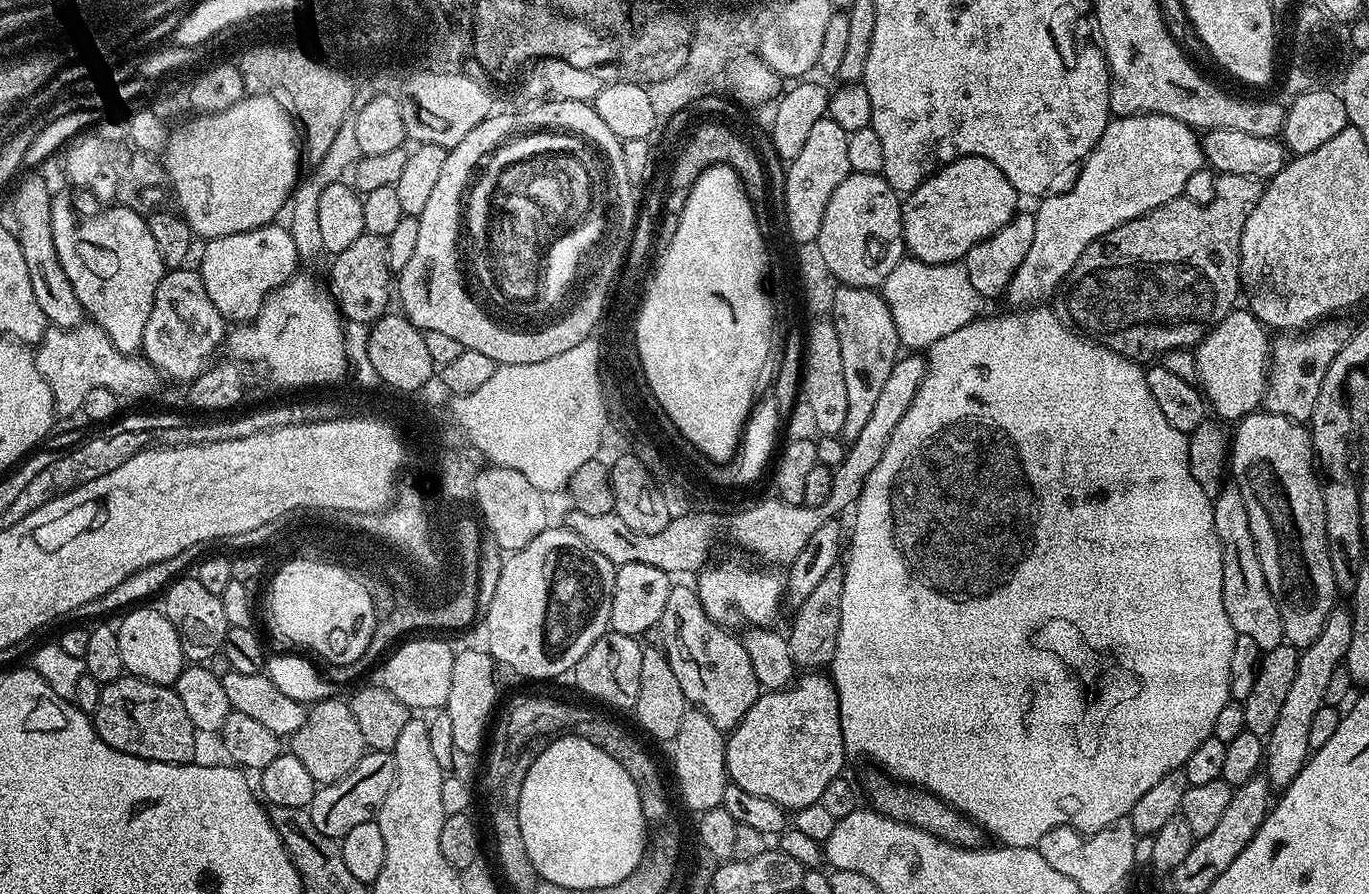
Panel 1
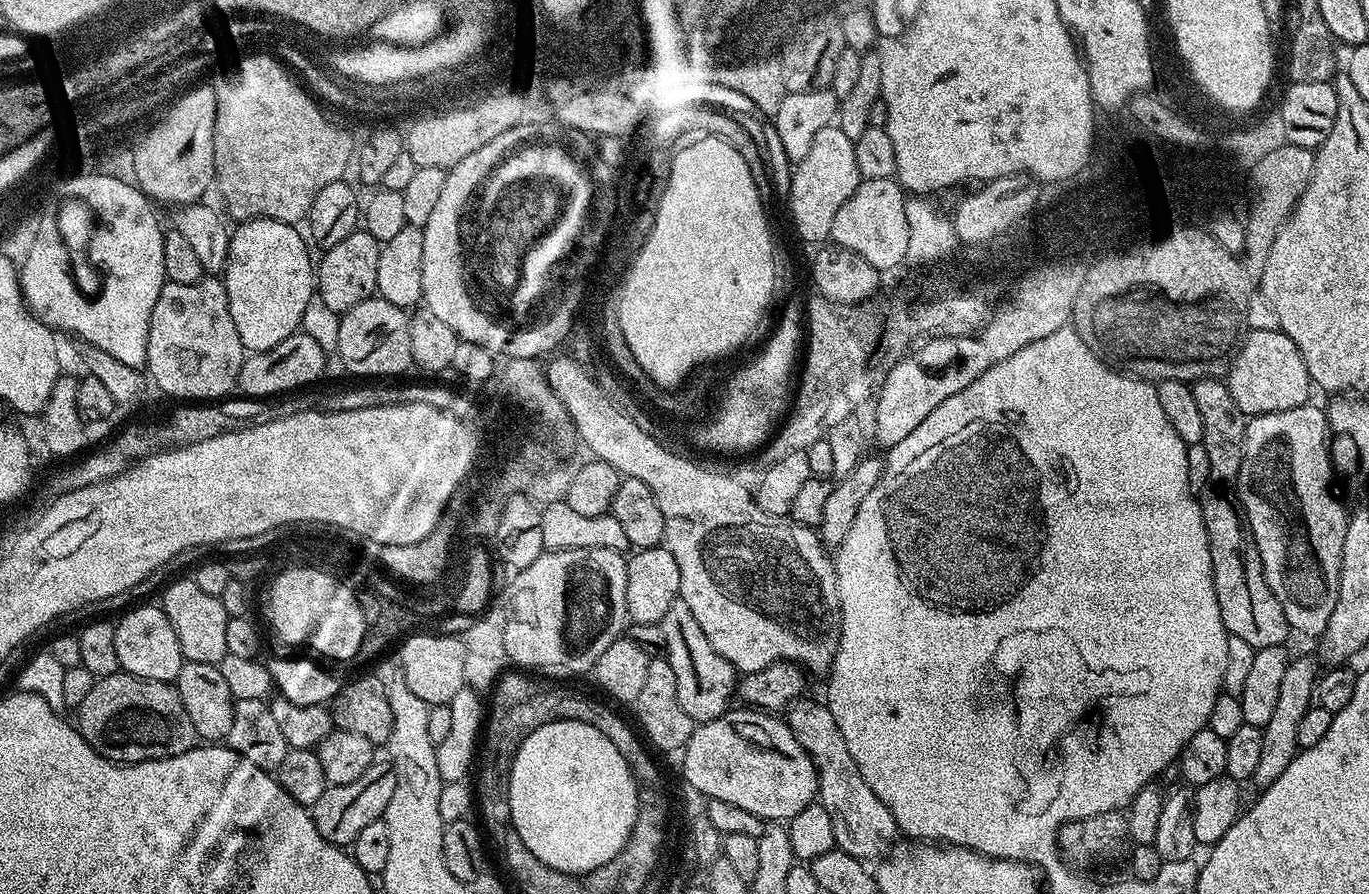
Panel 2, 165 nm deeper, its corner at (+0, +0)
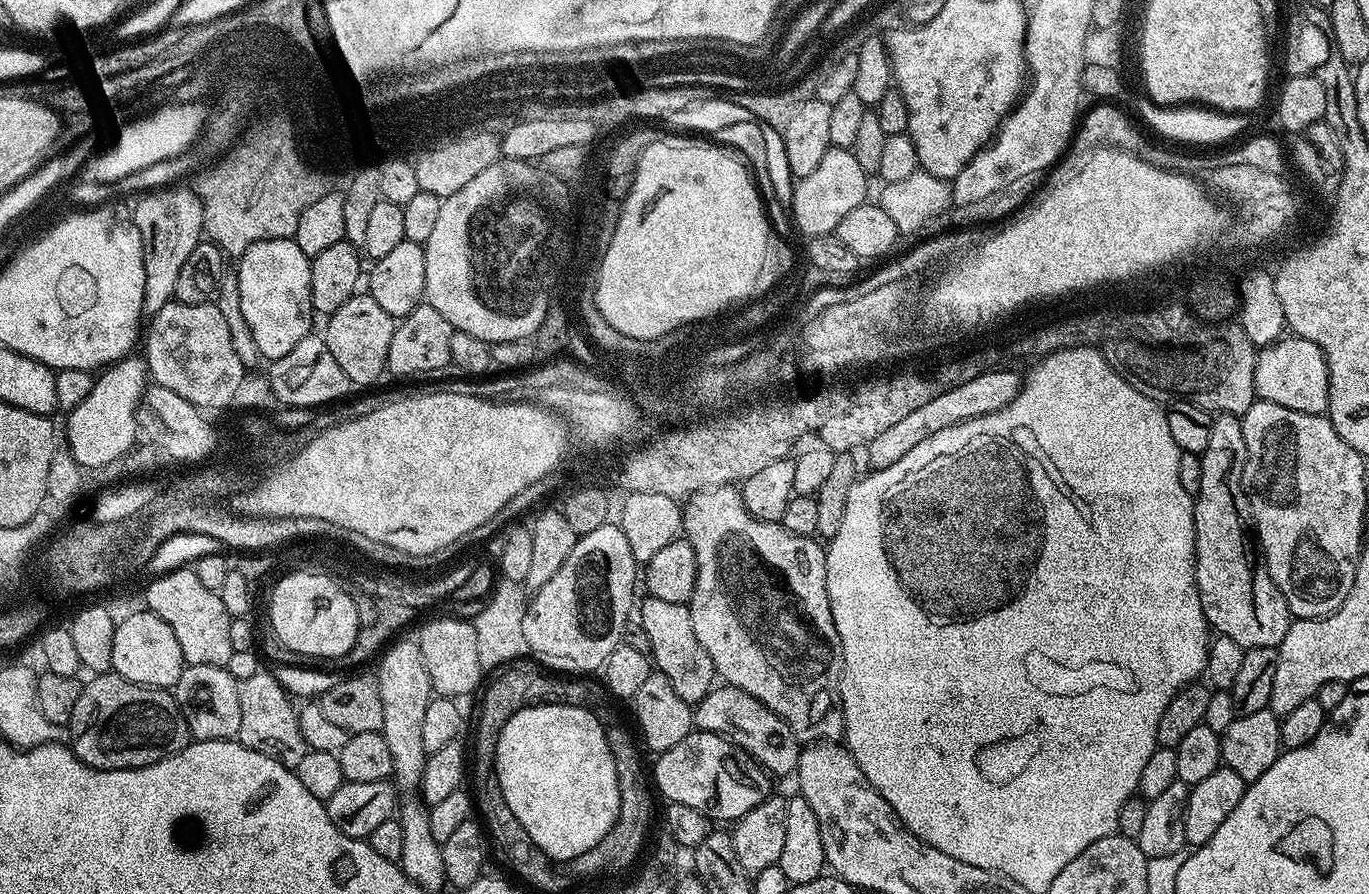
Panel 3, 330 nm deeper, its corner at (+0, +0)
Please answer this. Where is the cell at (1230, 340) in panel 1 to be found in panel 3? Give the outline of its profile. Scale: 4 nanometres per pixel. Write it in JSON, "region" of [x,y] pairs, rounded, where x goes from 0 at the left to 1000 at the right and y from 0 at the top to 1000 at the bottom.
{"region":[[[946,374],[939,375],[932,384],[920,390],[916,432],[921,447],[939,454],[939,459],[966,465],[970,460],[970,403],[960,383]]]}

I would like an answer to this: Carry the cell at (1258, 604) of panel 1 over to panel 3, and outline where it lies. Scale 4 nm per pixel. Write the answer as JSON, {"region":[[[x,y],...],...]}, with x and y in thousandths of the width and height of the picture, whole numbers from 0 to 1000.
{"region":[[[889,464],[885,472],[884,481],[884,499],[881,499],[881,503],[877,510],[877,520],[878,521],[878,544],[877,550],[872,557],[872,593],[874,594],[874,654],[875,655],[875,664],[878,673],[878,682],[879,690],[882,691],[883,699],[890,710],[896,714],[901,714],[901,718],[904,718],[904,723],[907,723],[909,727],[913,725],[932,725],[936,718],[936,714],[939,714],[939,705],[944,696],[944,688],[941,680],[939,669],[934,660],[934,655],[928,647],[926,634],[923,628],[923,623],[920,616],[920,605],[918,601],[917,589],[915,584],[915,567],[912,560],[912,554],[909,550],[909,522],[910,521],[910,490],[907,485],[907,477],[906,475],[906,466]]]}

